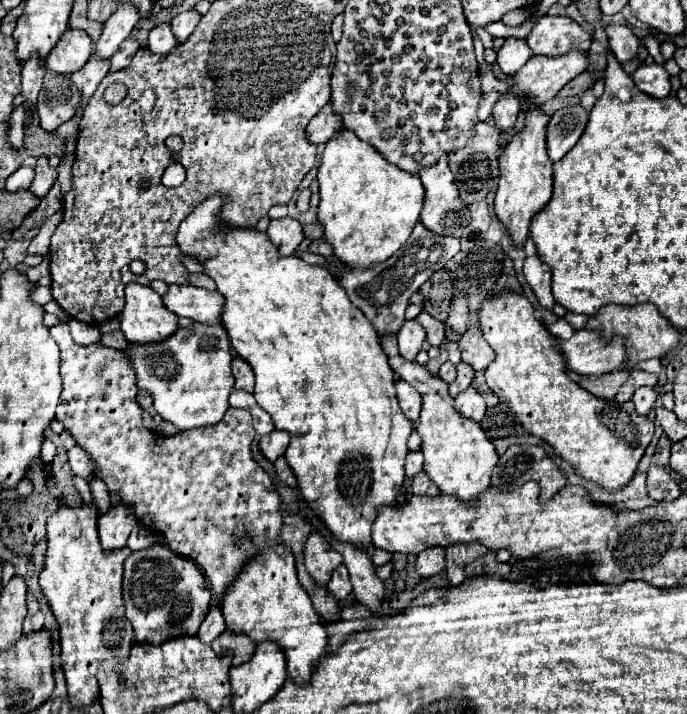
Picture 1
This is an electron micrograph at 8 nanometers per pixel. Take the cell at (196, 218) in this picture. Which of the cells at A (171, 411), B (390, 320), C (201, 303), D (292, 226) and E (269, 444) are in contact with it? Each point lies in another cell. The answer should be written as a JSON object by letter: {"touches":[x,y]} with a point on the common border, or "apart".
{"A":{"touches":[228,338]},"B":{"touches":[357,307]},"C":{"touches":[223,305]},"D":{"touches":[277,246]},"E":{"touches":[289,439]}}

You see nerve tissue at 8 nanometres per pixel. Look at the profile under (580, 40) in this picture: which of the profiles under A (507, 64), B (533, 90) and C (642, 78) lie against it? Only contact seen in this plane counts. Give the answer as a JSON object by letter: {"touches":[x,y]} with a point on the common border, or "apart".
{"A":{"touches":[529,47]},"B":{"touches":[563,53]},"C":"apart"}

